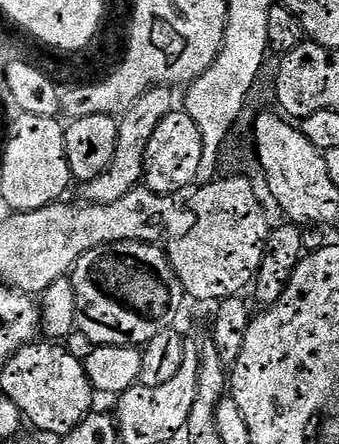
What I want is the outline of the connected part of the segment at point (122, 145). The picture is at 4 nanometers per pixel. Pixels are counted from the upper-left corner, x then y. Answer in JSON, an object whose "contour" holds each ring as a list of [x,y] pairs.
{"contour":[[[157,85],[155,88],[148,89],[147,92],[145,92],[143,95],[140,96],[140,98],[136,101],[136,103],[134,103],[129,109],[127,109],[123,113],[123,116],[121,117],[121,120],[120,120],[120,123],[119,123],[119,126],[118,126],[118,133],[117,133],[117,156],[115,157],[115,159],[112,160],[112,163],[109,164],[107,171],[105,171],[104,173],[100,173],[99,176],[95,177],[95,179],[89,181],[89,184],[87,185],[88,192],[89,192],[89,194],[87,194],[87,195],[89,196],[89,199],[92,202],[101,203],[101,204],[110,204],[110,203],[124,197],[125,195],[127,195],[127,193],[134,190],[141,183],[139,181],[142,178],[145,179],[146,169],[144,167],[144,158],[145,158],[145,154],[148,150],[149,140],[153,136],[154,130],[157,129],[158,122],[162,118],[168,116],[169,113],[171,113],[172,111],[175,111],[183,103],[184,97],[185,97],[185,91],[183,89],[171,88],[169,85]]]}

